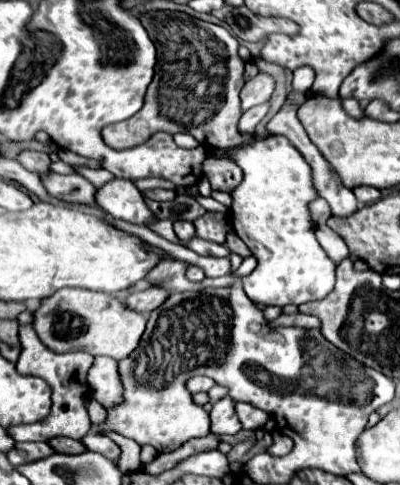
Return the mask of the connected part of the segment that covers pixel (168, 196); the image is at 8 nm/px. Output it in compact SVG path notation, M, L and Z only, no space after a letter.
M154 188L154 190L144 190L144 196L152 198L152 200L172 200L176 196L176 192L164 190L164 188Z

